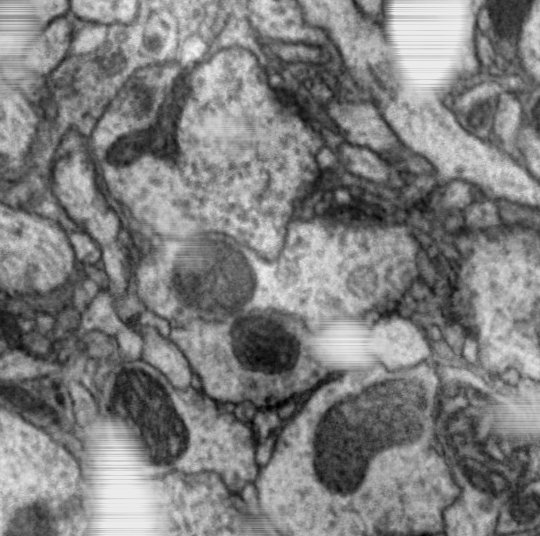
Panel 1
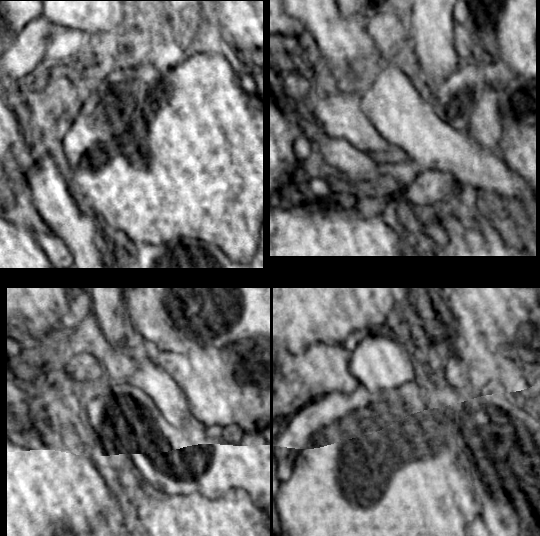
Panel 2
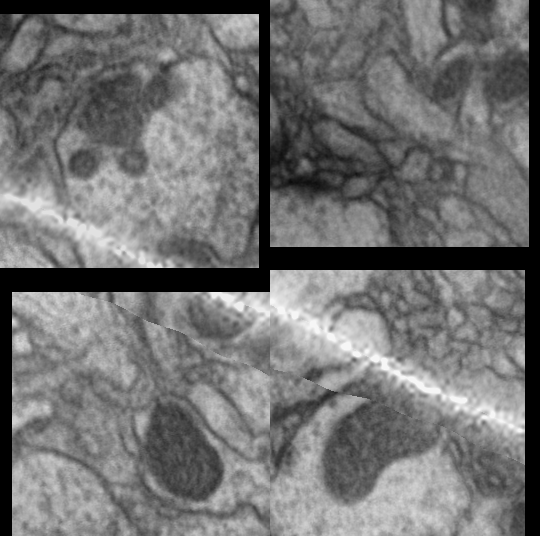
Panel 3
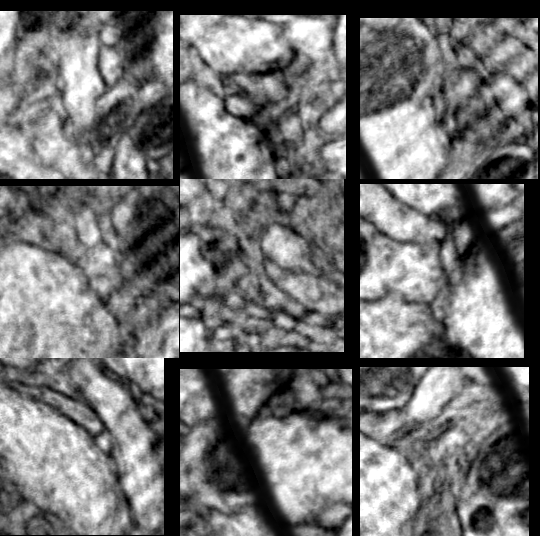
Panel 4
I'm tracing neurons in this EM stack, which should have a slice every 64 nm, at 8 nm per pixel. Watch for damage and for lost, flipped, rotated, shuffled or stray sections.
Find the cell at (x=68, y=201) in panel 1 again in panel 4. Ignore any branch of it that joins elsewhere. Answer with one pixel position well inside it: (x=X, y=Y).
(x=144, y=482)

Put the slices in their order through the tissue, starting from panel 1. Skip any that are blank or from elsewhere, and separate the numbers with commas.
1, 2, 3, 4

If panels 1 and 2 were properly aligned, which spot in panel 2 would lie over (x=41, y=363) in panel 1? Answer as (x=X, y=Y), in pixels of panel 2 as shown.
(x=29, y=386)

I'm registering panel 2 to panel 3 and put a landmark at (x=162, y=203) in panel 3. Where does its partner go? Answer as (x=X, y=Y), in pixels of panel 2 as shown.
(x=169, y=202)

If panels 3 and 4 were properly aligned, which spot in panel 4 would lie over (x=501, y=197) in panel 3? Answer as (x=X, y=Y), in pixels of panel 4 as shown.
(x=327, y=226)

